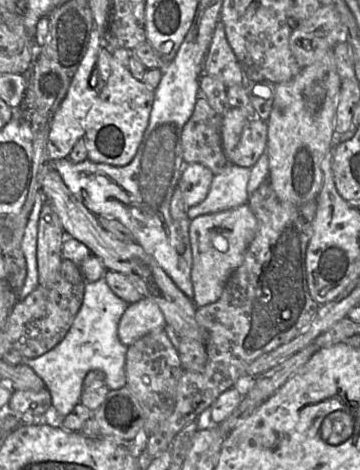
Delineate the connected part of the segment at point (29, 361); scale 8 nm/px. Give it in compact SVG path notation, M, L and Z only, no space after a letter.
M103 278L86 282L82 306L63 340L39 357L23 359L23 363L43 380L51 395L52 406L61 417L71 413L80 403L84 380L90 370L103 371L105 385L110 390L126 386L128 347L118 337L118 324L128 306L129 303L116 296Z

